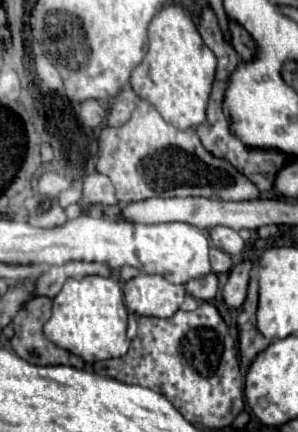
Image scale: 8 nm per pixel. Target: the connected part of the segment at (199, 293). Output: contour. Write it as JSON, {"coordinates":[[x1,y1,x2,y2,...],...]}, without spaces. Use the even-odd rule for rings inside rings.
{"coordinates":[[209,273,199,279,191,279,185,283,185,289,189,295,193,295,199,301,211,301,217,293,217,275]]}

